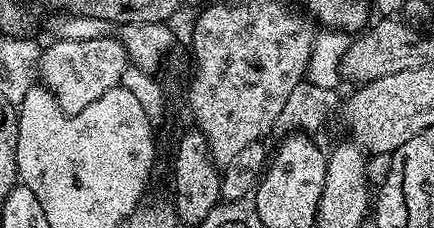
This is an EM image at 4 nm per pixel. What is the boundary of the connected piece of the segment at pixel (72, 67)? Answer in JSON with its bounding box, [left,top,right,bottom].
[36,34,130,115]

